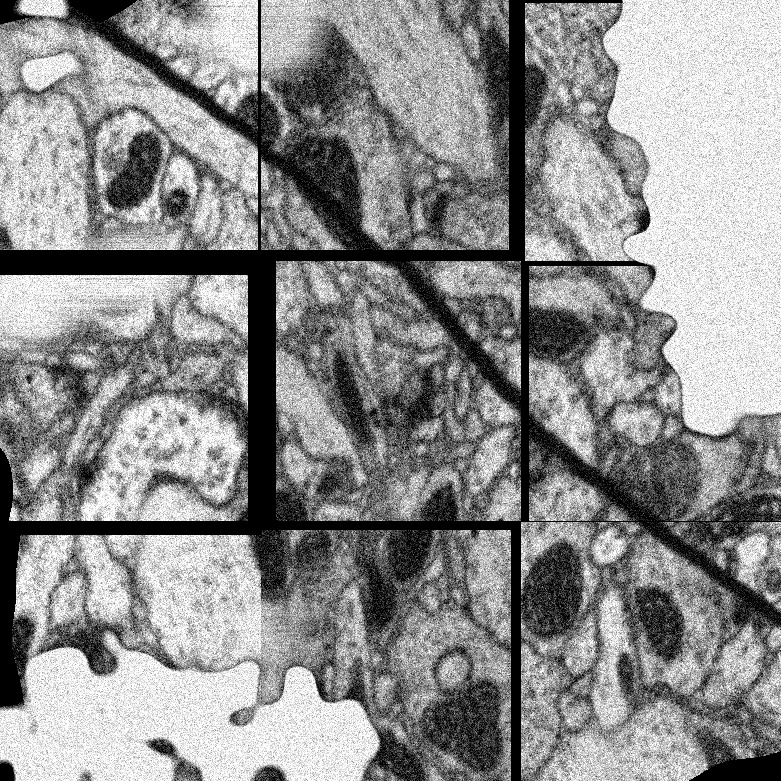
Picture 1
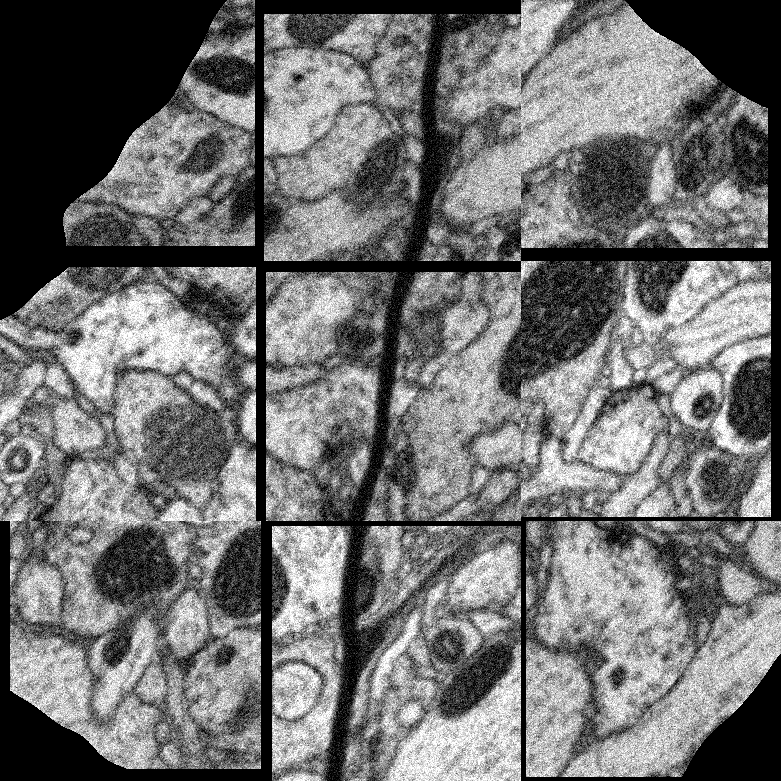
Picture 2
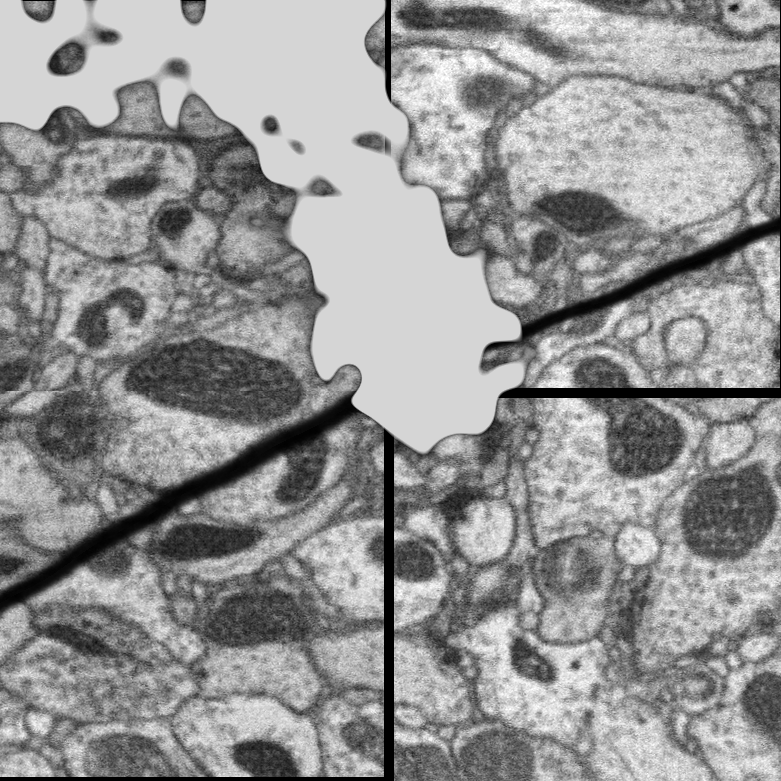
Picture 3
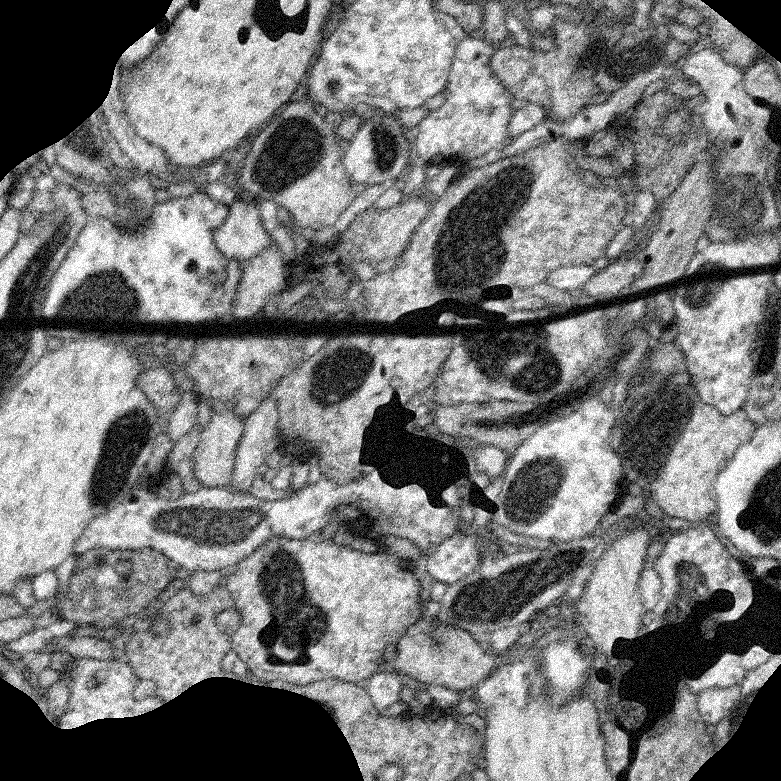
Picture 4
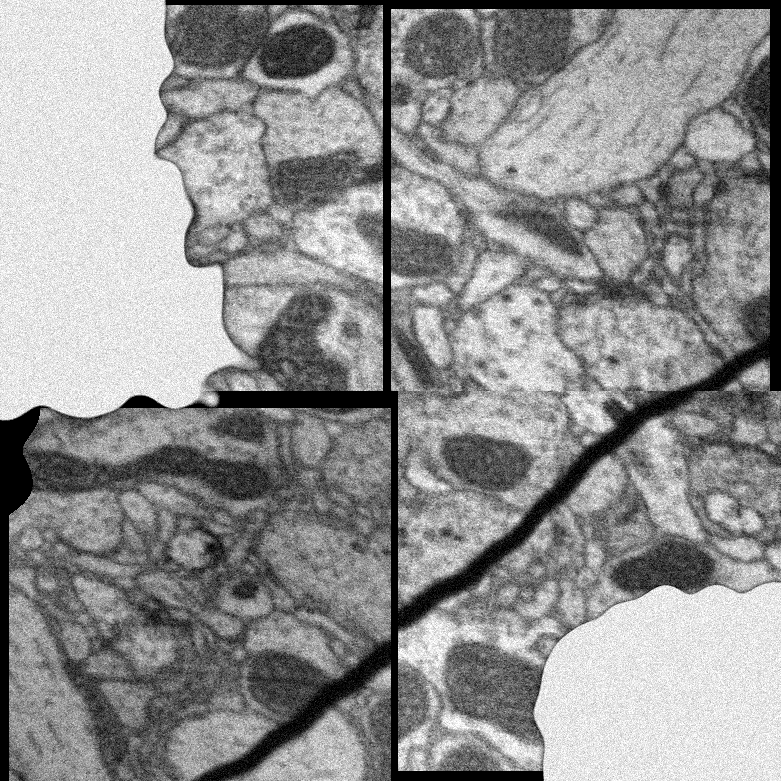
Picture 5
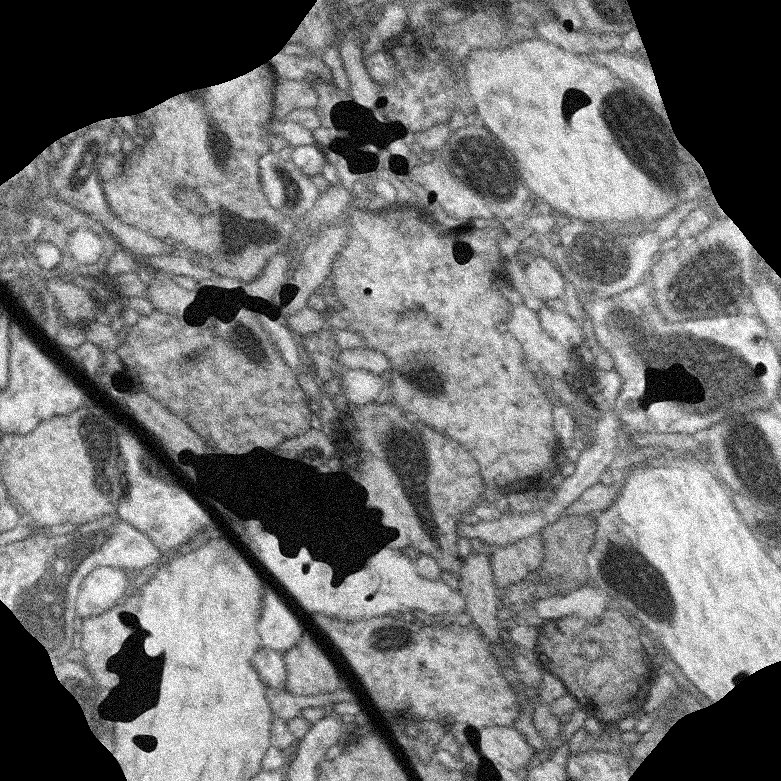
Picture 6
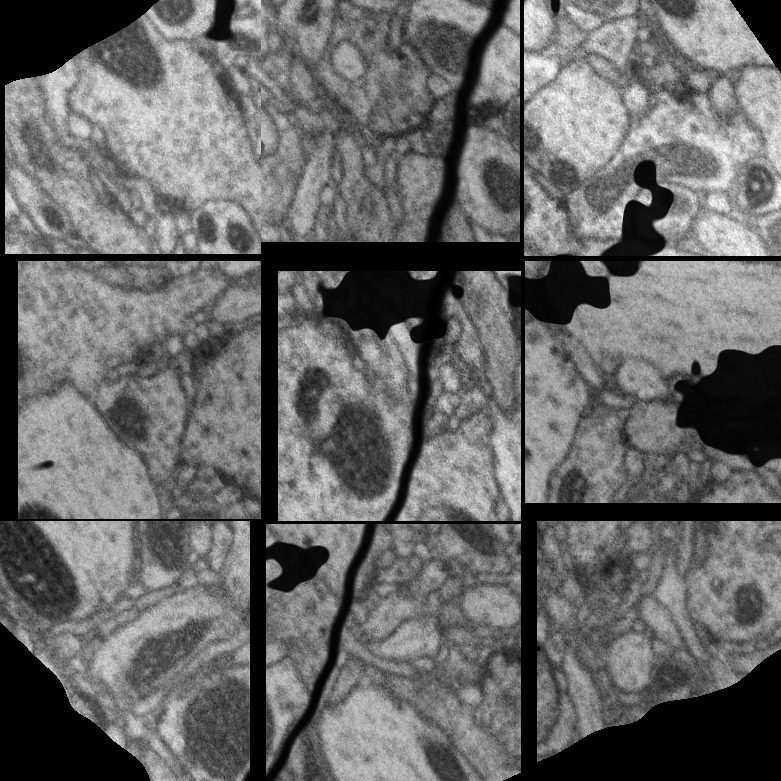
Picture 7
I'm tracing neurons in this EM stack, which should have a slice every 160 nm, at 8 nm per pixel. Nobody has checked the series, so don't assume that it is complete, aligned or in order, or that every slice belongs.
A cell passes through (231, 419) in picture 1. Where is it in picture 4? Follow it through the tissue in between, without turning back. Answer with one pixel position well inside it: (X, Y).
(140, 300)

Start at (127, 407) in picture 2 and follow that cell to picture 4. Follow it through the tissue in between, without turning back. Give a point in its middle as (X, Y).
(432, 652)

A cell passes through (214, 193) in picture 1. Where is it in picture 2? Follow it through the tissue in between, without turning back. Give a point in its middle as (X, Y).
(618, 510)

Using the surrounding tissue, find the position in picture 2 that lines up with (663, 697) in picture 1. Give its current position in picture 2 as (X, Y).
(89, 626)

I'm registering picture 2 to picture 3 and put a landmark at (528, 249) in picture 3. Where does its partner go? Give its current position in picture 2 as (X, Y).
(457, 636)

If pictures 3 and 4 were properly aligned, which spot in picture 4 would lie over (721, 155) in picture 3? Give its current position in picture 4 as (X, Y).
(3, 511)

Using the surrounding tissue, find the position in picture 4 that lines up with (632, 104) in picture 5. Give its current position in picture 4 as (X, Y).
(539, 755)

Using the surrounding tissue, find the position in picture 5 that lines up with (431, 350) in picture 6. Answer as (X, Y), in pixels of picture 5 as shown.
(422, 528)

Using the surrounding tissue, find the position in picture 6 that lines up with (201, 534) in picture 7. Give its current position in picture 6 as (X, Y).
(557, 296)

